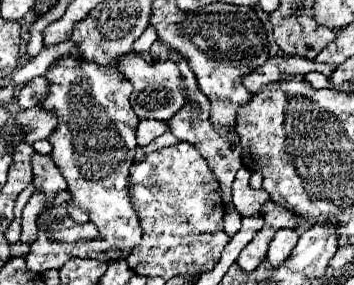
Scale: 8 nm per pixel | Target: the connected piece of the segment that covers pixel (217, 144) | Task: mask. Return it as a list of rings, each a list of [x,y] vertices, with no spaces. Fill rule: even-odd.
[[[177,65],[177,67],[181,71],[181,75],[183,75],[183,79],[185,79],[185,87],[189,87],[187,89],[189,91],[189,107],[185,111],[179,111],[177,115],[173,115],[173,119],[169,119],[169,129],[181,141],[187,141],[187,143],[197,147],[197,151],[207,159],[209,167],[217,175],[217,181],[221,183],[223,203],[231,203],[231,183],[235,179],[235,173],[241,169],[239,135],[235,133],[235,129],[231,129],[231,133],[227,129],[225,131],[215,131],[215,127],[213,127],[211,119],[209,119],[209,99],[199,91],[193,71],[187,65]]]

